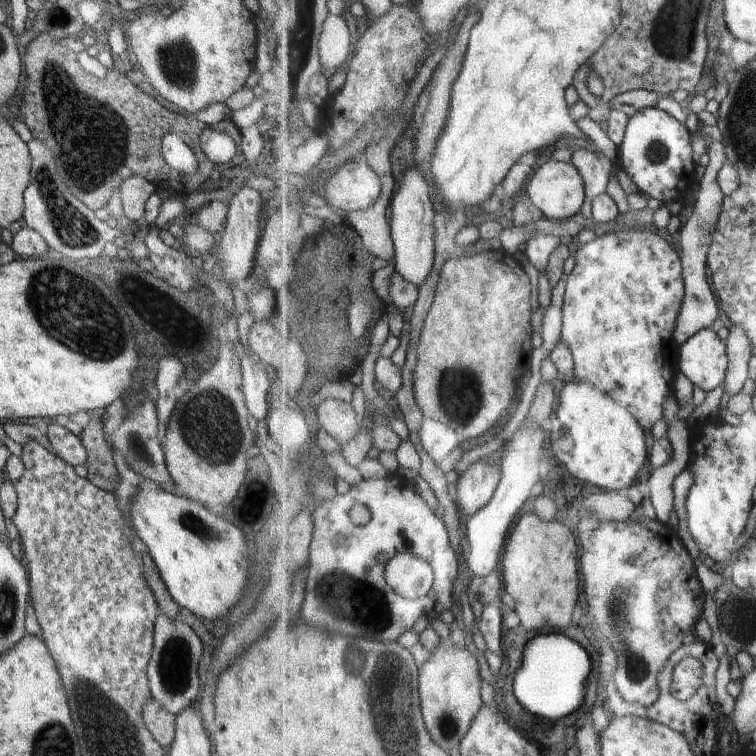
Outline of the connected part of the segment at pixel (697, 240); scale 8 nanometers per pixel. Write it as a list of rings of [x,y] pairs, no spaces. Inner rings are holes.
[[[724,140],[713,142],[709,149],[710,163],[706,167],[706,173],[700,182],[700,190],[697,192],[695,209],[684,227],[680,230],[681,256],[683,257],[683,267],[685,270],[685,281],[687,294],[684,306],[679,318],[679,326],[676,328],[677,341],[680,345],[685,345],[692,337],[702,332],[704,329],[712,328],[720,316],[720,304],[716,300],[716,294],[710,284],[709,254],[716,227],[720,222],[722,212],[724,212],[724,201],[726,194],[719,182],[719,174],[726,163],[729,162],[726,144]]]

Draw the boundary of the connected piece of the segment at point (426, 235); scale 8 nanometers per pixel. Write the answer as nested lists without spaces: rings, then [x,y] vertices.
[[[409,169],[404,181],[391,204],[391,226],[397,248],[397,272],[420,288],[432,276],[434,252],[437,250],[437,215],[435,202],[432,202],[432,186],[422,170]]]

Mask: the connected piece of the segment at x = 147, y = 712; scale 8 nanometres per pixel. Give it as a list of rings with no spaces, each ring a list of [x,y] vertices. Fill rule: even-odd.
[[[154,699],[148,700],[144,704],[142,718],[148,732],[156,739],[156,742],[162,746],[170,746],[175,737],[175,714],[170,714],[164,710]]]

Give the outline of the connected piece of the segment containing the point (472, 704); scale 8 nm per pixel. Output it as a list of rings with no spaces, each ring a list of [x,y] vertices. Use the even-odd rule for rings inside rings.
[[[449,638],[431,652],[430,657],[421,668],[420,698],[428,730],[432,738],[447,751],[460,748],[462,741],[470,733],[478,714],[484,708],[482,696],[482,674],[478,658],[466,648],[456,646]]]

